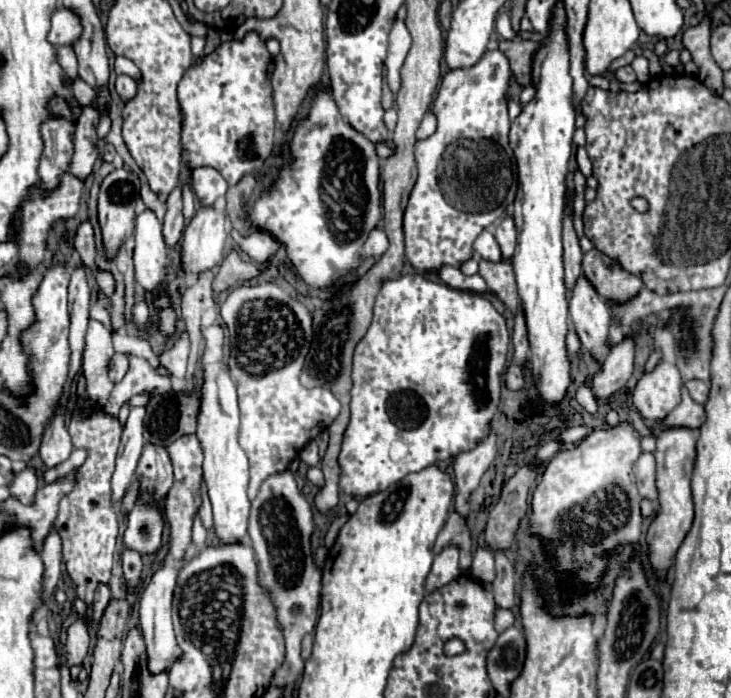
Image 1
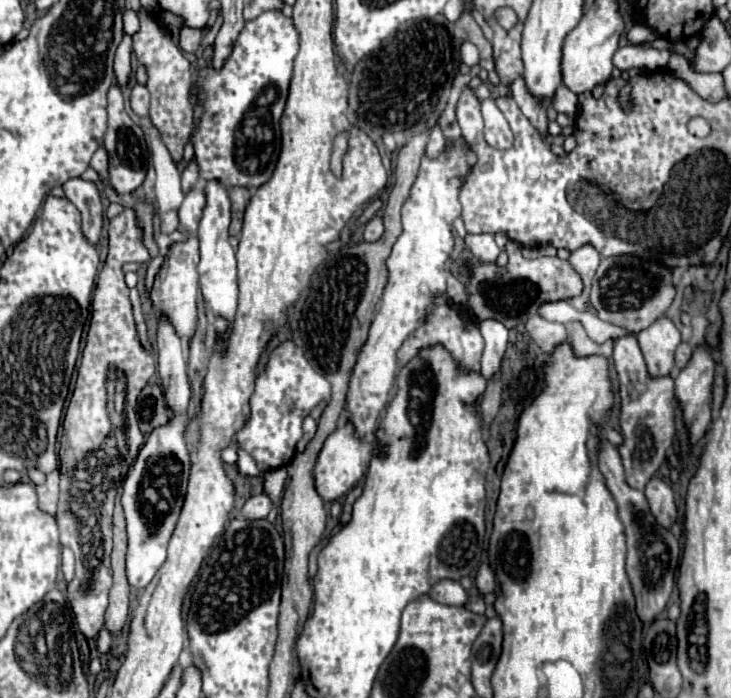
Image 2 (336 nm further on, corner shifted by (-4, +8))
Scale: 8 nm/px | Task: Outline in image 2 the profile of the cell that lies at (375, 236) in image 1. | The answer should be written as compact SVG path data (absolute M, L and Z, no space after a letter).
M373 216L363 230L363 238L365 238L365 242L375 242L381 238L381 234L383 234L383 220L381 220L381 216Z

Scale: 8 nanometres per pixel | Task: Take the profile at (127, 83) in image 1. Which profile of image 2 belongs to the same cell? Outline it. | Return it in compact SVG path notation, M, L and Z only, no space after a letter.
M135 84L131 92L131 108L137 116L147 116L149 110L149 90L143 84Z

